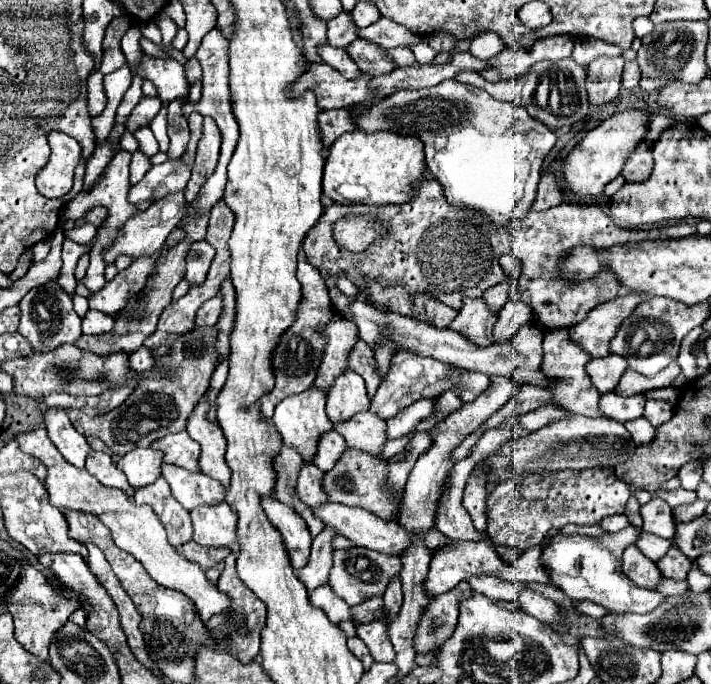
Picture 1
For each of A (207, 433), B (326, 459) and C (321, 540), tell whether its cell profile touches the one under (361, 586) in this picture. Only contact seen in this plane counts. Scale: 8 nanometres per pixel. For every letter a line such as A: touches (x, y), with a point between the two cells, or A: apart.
A: apart
B: apart
C: touches (330, 567)

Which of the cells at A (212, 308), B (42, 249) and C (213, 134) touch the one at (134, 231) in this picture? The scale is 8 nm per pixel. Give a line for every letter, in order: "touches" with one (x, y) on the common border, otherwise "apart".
A: apart
B: apart
C: touches (184, 198)

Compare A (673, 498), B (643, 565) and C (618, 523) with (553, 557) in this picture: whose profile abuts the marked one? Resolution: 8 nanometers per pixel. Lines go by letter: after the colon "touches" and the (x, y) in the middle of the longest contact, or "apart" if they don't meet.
A: apart
B: touches (627, 576)
C: touches (620, 531)

